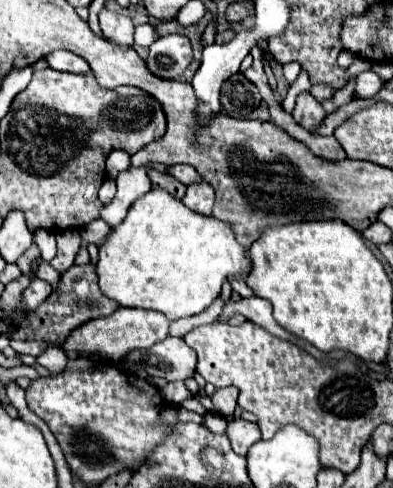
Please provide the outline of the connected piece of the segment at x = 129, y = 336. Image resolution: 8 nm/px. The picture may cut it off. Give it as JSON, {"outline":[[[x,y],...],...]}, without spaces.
{"outline":[[[120,307],[118,311],[114,311],[114,315],[106,315],[102,319],[88,321],[82,327],[70,331],[66,341],[62,343],[62,349],[64,349],[66,357],[70,357],[70,359],[76,359],[82,355],[100,355],[106,361],[118,363],[120,359],[124,359],[126,353],[136,351],[136,349],[148,349],[154,343],[166,339],[168,325],[170,325],[170,321],[156,311]]]}

